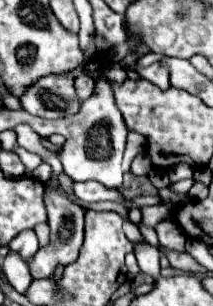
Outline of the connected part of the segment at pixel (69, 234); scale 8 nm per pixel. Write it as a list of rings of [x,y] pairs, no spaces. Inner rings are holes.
[[[46,185],[46,209],[48,209],[48,225],[50,225],[50,243],[40,247],[38,253],[28,261],[28,269],[32,279],[48,279],[54,275],[58,267],[66,267],[78,259],[78,251],[82,247],[84,237],[84,209],[72,203],[62,191]]]

